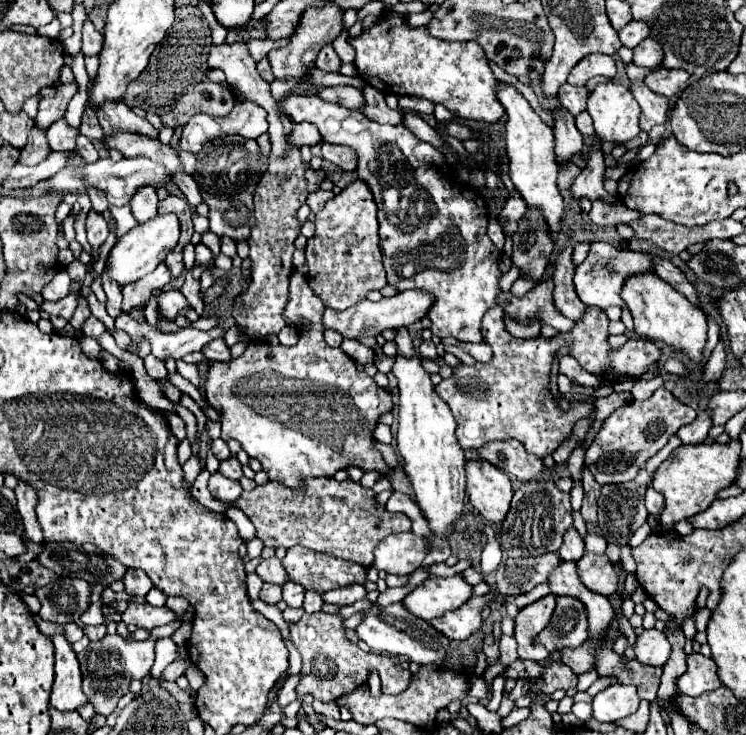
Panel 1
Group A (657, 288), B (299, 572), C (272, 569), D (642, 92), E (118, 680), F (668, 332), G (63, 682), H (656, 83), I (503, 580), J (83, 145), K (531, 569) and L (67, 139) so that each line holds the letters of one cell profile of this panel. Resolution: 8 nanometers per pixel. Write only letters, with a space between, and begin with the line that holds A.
A F
B
C
D
E
G
H
I K
J
L

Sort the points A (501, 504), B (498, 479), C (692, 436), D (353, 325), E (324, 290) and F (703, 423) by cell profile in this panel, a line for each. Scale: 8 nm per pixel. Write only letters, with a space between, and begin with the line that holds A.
A B
C F
D
E

